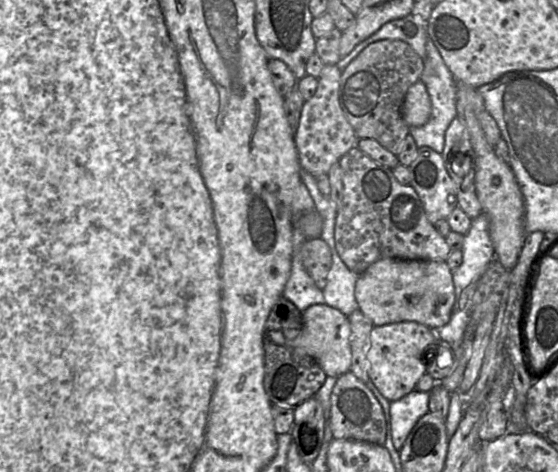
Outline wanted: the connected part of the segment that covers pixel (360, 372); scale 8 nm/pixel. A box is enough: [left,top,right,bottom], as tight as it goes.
[347,309,374,387]

